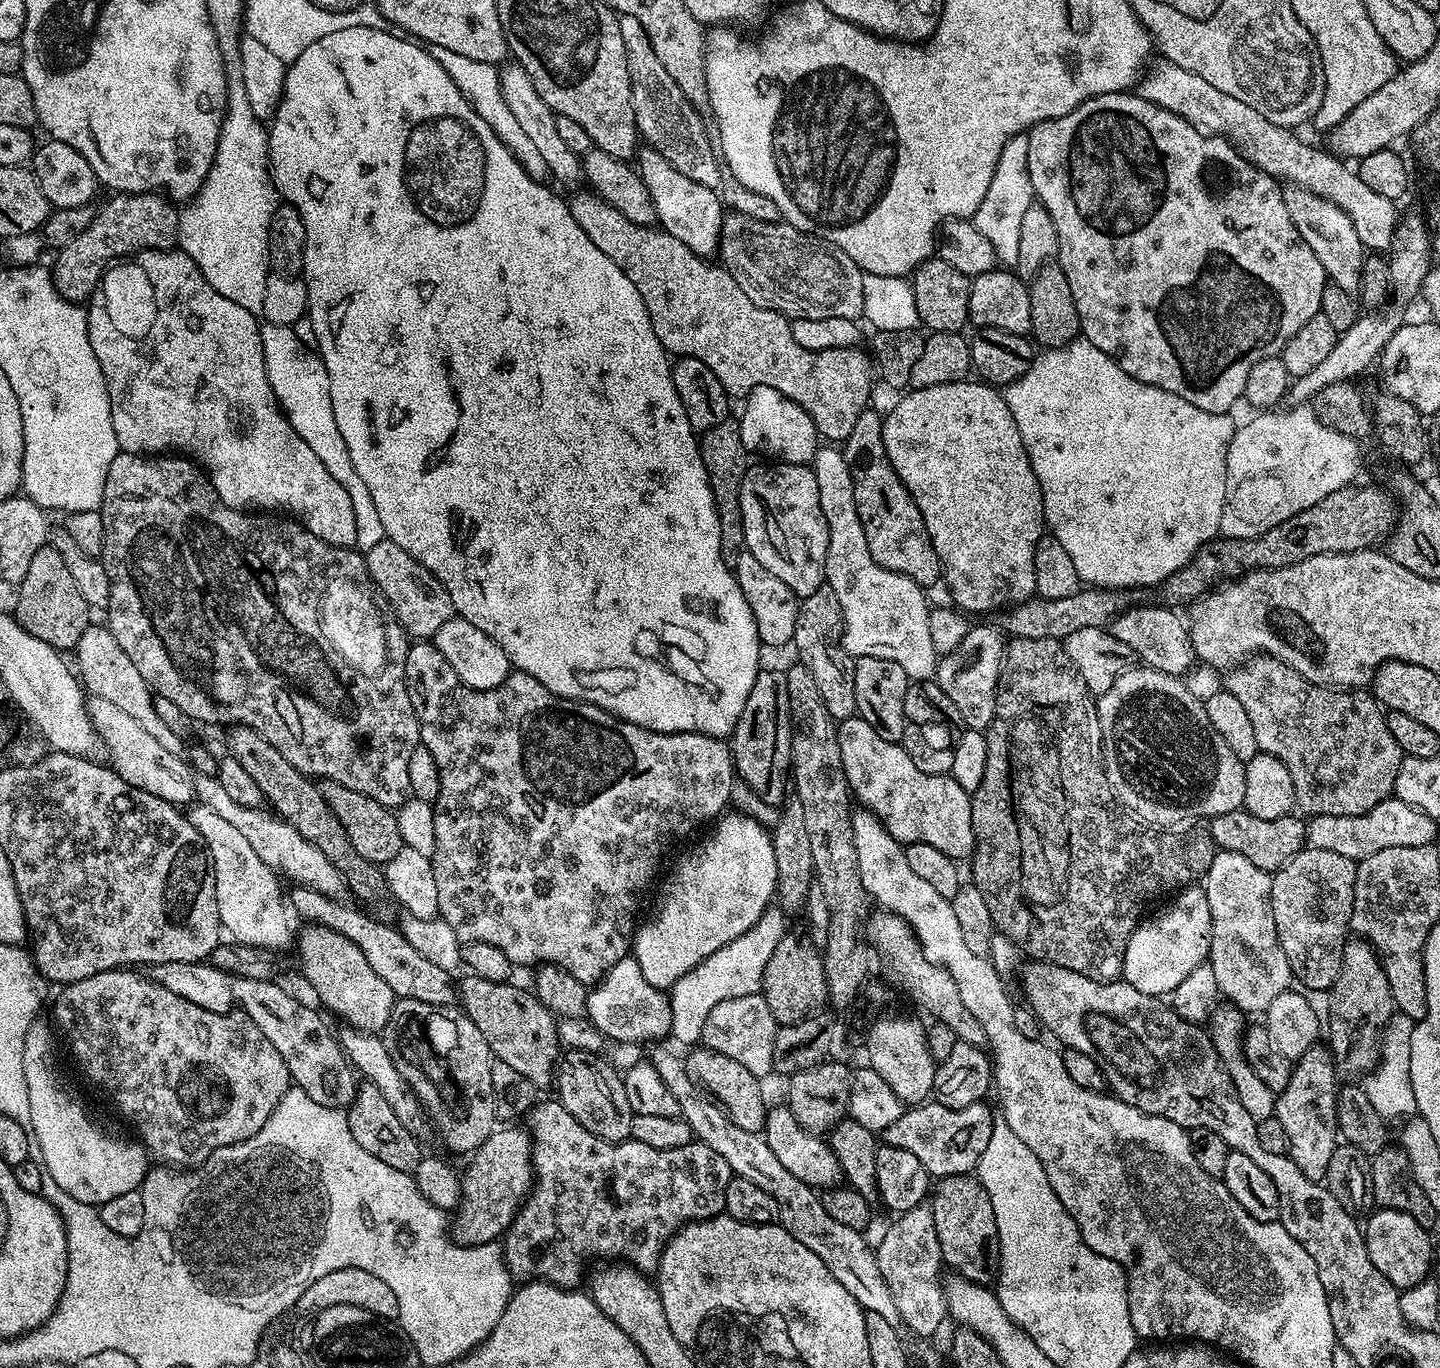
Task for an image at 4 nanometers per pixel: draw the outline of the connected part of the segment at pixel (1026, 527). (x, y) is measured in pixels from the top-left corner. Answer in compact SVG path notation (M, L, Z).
M969 378L946 386L912 388L905 391L900 397L902 397L901 400L884 416L882 442L886 446L886 458L890 458L890 466L894 466L898 478L902 478L906 490L910 490L918 510L926 522L926 530L930 534L932 545L940 559L943 583L945 585L948 583L948 592L952 595L951 603L957 609L973 614L972 612L992 612L995 608L1004 610L1009 606L1023 604L1024 601L1033 599L1036 596L1034 554L1040 537L1046 532L1042 490L1038 486L1034 466L1030 466L1030 458L1026 454L1026 446L1022 442L1022 434L1018 430L1018 422L1014 422L1014 414L1010 414L1010 406L1006 406L1004 401L1003 391L987 382L977 382L975 379Z

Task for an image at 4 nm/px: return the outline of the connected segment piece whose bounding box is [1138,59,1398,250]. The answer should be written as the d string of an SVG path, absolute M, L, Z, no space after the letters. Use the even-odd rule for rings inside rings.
M1161 59L1160 64L1153 63L1146 75L1139 81L1138 94L1182 118L1186 118L1195 128L1209 134L1219 134L1239 147L1244 157L1255 168L1261 168L1266 174L1275 176L1281 182L1296 184L1299 188L1310 190L1346 210L1350 222L1354 222L1354 230L1358 230L1358 238L1368 250L1391 249L1398 236L1397 201L1382 198L1382 194L1374 194L1366 182L1362 182L1359 171L1347 168L1341 157L1325 150L1315 148L1296 137L1291 128L1283 128L1270 118L1258 114L1254 106L1246 106L1238 98L1230 94L1222 94L1206 82L1206 78L1198 78L1198 74L1190 74L1190 70L1182 70L1174 62Z

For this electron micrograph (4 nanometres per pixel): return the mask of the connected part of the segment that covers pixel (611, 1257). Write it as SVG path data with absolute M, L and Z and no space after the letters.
M555 1099L537 1103L526 1117L526 1128L532 1138L532 1171L534 1183L524 1198L523 1204L516 1209L516 1217L509 1225L508 1231L502 1237L502 1251L504 1253L504 1264L512 1277L520 1282L531 1282L542 1280L546 1284L557 1284L560 1288L575 1289L580 1279L583 1281L584 1263L587 1260L604 1262L620 1261L630 1264L642 1273L652 1274L656 1271L656 1265L660 1263L660 1250L667 1244L669 1238L675 1232L679 1232L685 1224L691 1224L698 1220L710 1220L714 1216L724 1212L726 1202L726 1186L731 1182L734 1173L730 1166L710 1146L693 1142L686 1146L678 1146L674 1150L654 1150L654 1146L646 1146L646 1142L638 1142L631 1138L622 1141L620 1144L611 1144L586 1130L579 1122L572 1117L566 1109Z

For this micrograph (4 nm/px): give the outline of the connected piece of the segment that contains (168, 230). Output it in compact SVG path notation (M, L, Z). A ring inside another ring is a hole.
M138 192L135 194L116 194L103 209L97 211L96 217L70 242L70 246L55 253L56 268L51 269L52 281L56 289L66 299L84 302L100 284L104 271L113 262L127 258L149 248L172 250L180 239L180 214L177 205L163 195L155 192Z

